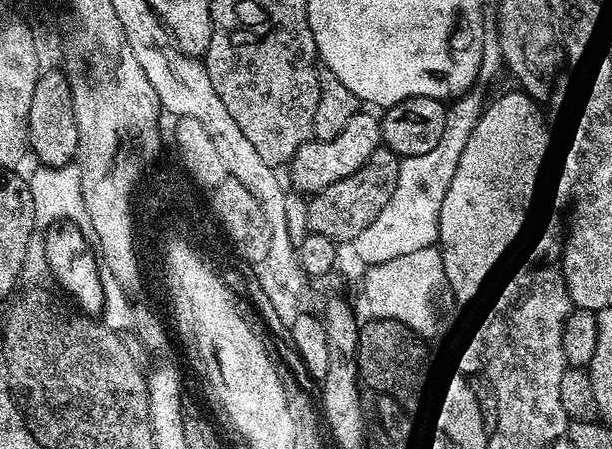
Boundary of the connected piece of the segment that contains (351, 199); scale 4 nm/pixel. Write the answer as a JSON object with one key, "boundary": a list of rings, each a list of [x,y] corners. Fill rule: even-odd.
{"boundary":[[[380,148],[371,153],[371,158],[357,172],[329,184],[329,188],[312,194],[306,199],[307,224],[306,229],[312,234],[329,236],[336,243],[353,240],[359,232],[371,222],[375,211],[387,198],[389,187],[398,170],[398,159],[392,150]]]}

